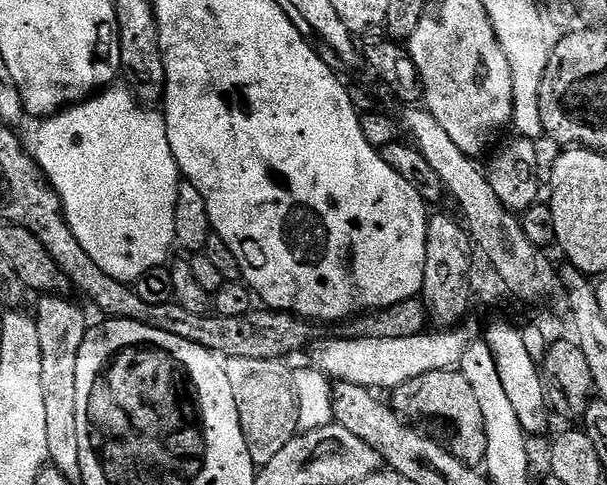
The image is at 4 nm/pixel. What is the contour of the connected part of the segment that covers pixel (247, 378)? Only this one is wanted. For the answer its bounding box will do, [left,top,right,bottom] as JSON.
[222,357,300,467]

